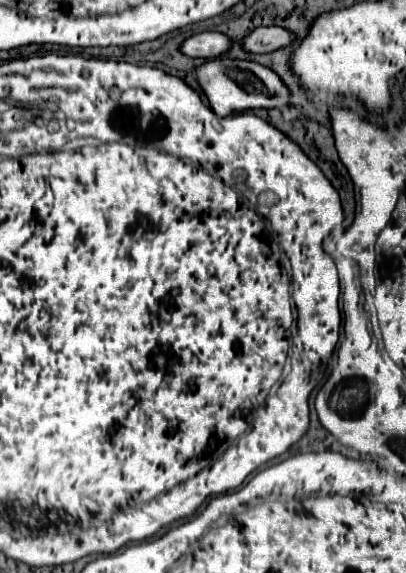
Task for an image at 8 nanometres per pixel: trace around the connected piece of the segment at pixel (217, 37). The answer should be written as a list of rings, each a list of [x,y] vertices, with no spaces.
[[[202,32],[188,38],[182,44],[182,52],[192,58],[218,58],[226,54],[232,46],[232,40],[220,32]]]

